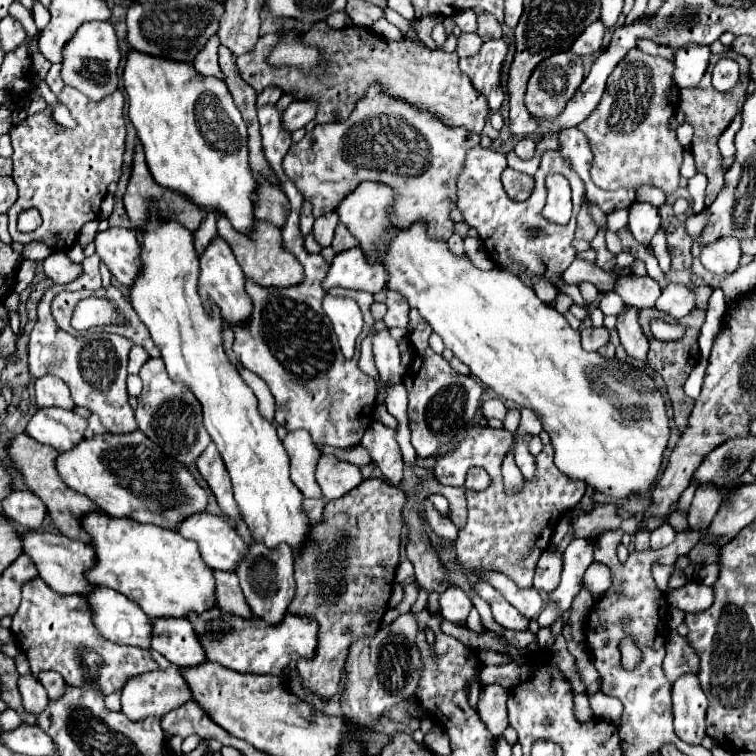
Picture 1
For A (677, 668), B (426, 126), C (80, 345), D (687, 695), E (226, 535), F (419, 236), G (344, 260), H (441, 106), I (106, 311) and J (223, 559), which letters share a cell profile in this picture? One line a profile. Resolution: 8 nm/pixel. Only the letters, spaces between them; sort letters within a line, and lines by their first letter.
A
B
C
D
E J
F
G
H
I

